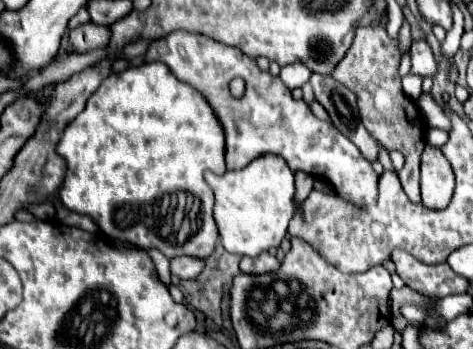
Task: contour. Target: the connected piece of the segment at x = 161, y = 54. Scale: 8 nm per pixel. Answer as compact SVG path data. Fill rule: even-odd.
M176 31L168 37L154 39L148 45L144 63L150 61L162 61L180 81L192 85L206 97L220 121L220 127L224 129L226 169L242 169L254 157L272 153L280 155L294 173L304 171L308 175L328 179L334 185L334 191L356 209L364 209L378 201L380 177L372 169L372 163L364 161L356 145L352 145L352 141L348 141L348 137L344 137L332 123L318 119L302 99L296 103L292 91L280 81L280 77L272 77L268 71L262 71L256 61L240 49L204 35ZM234 77L242 77L246 81L246 89L240 99L234 99L228 89L228 83Z

